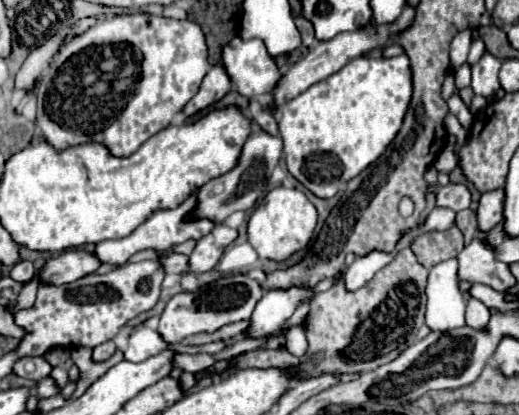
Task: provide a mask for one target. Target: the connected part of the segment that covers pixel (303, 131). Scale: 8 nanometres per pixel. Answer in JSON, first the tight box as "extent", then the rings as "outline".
{"extent":[280,55,412,197],"outline":[[[406,55],[390,57],[390,59],[374,59],[374,57],[358,57],[352,59],[338,73],[328,79],[312,85],[298,97],[290,99],[280,107],[280,137],[284,141],[286,165],[288,171],[316,197],[334,197],[342,183],[348,183],[358,173],[362,173],[370,163],[374,163],[394,141],[398,129],[402,127],[406,109],[412,97],[412,73],[410,59]]]}

